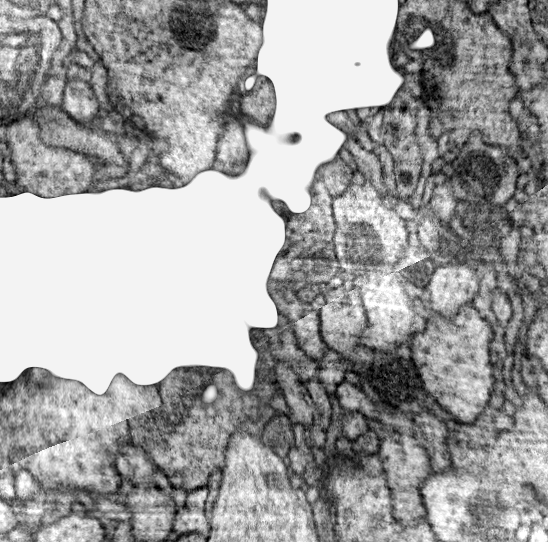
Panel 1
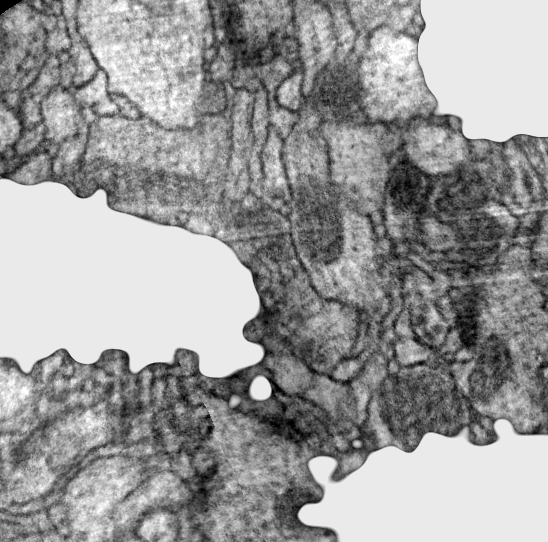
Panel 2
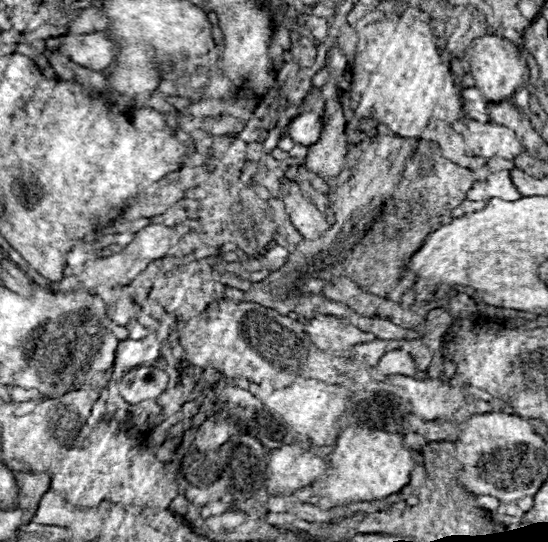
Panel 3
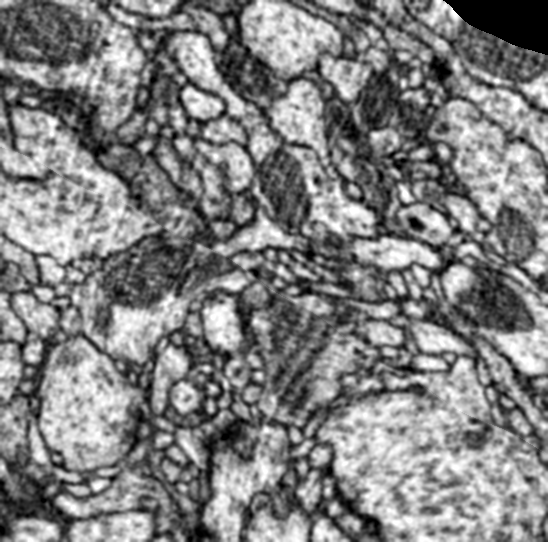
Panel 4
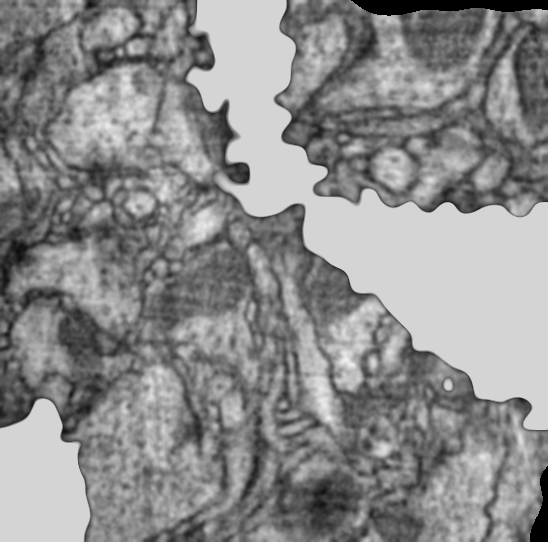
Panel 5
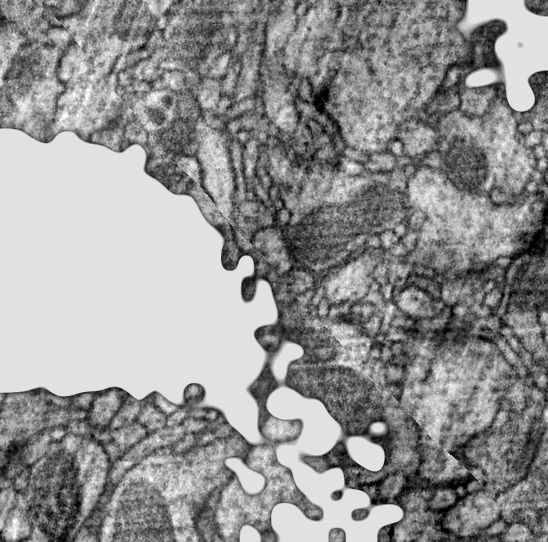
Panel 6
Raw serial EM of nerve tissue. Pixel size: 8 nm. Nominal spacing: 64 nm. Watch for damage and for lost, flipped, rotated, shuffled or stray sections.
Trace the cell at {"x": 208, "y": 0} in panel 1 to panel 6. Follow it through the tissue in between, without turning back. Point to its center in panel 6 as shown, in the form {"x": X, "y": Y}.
{"x": 375, "y": 48}

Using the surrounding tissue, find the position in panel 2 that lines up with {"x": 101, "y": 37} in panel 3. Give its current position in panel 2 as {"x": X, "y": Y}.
{"x": 141, "y": 531}

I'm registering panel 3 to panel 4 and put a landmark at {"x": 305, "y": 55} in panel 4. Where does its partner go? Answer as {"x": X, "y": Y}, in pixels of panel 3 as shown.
{"x": 342, "y": 464}

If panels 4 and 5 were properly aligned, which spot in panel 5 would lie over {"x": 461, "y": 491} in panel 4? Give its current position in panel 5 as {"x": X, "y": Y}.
{"x": 98, "y": 476}

